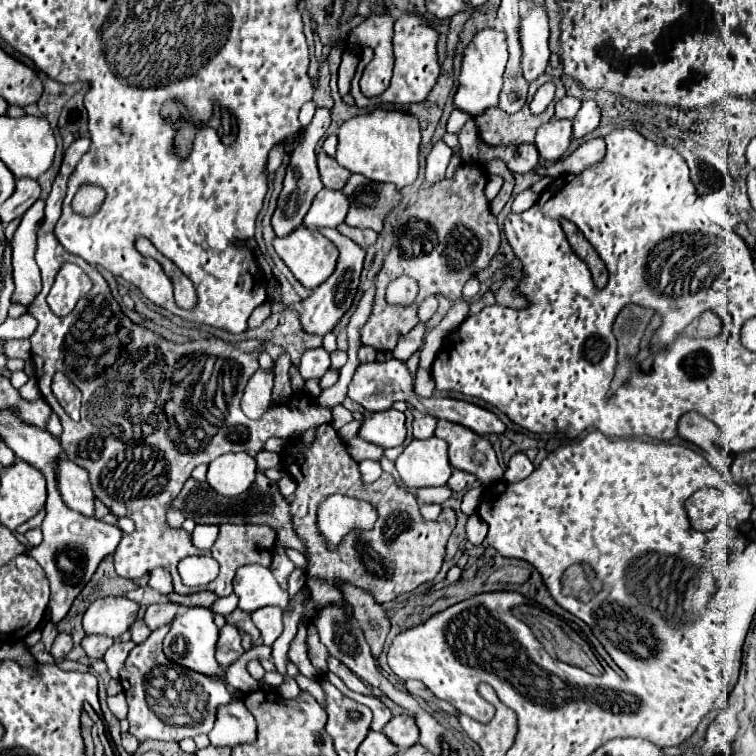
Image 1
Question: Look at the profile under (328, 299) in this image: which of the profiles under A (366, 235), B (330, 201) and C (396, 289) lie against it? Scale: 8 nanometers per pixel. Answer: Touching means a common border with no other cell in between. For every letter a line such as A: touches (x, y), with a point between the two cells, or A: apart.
A: touches (349, 238)
B: touches (327, 227)
C: apart

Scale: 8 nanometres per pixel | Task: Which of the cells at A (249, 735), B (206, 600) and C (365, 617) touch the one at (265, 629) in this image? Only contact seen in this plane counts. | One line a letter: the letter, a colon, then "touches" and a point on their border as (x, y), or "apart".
A: apart
B: apart
C: apart

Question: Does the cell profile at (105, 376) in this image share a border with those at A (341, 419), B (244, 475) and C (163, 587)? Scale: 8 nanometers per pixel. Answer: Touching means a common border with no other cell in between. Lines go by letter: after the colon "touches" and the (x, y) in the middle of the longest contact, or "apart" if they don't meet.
A: touches (331, 415)
B: touches (230, 452)
C: touches (168, 574)

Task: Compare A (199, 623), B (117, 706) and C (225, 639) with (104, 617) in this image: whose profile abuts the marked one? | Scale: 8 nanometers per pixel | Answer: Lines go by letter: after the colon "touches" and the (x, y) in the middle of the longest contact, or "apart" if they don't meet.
A: apart
B: apart
C: apart

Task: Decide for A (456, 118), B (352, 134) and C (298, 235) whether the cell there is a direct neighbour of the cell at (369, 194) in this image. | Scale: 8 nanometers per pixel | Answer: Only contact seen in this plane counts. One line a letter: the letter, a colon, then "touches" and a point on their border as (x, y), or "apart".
A: apart
B: touches (375, 180)
C: apart

